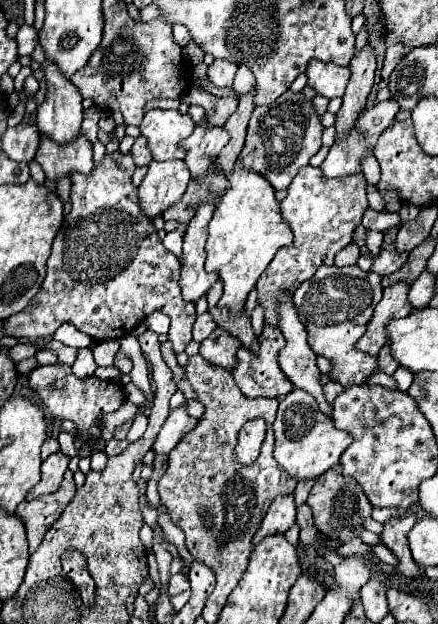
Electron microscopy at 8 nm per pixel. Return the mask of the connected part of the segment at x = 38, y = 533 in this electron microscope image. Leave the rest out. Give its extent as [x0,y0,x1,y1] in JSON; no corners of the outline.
[16,470,76,552]

